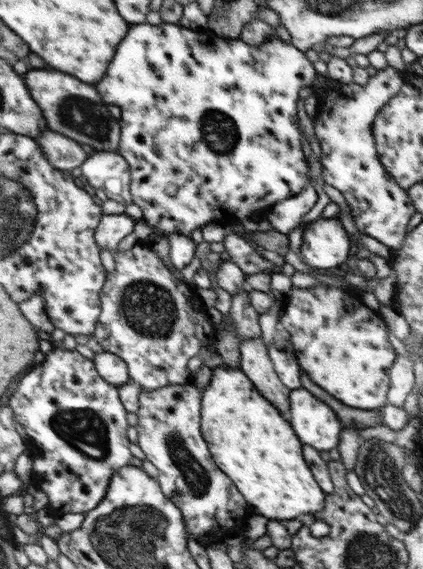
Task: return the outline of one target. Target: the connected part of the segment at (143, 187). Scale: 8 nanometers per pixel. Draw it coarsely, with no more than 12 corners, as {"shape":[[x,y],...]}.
{"shape":[[130,25],[102,81],[142,221],[226,228],[309,182],[317,81],[259,46]]}

